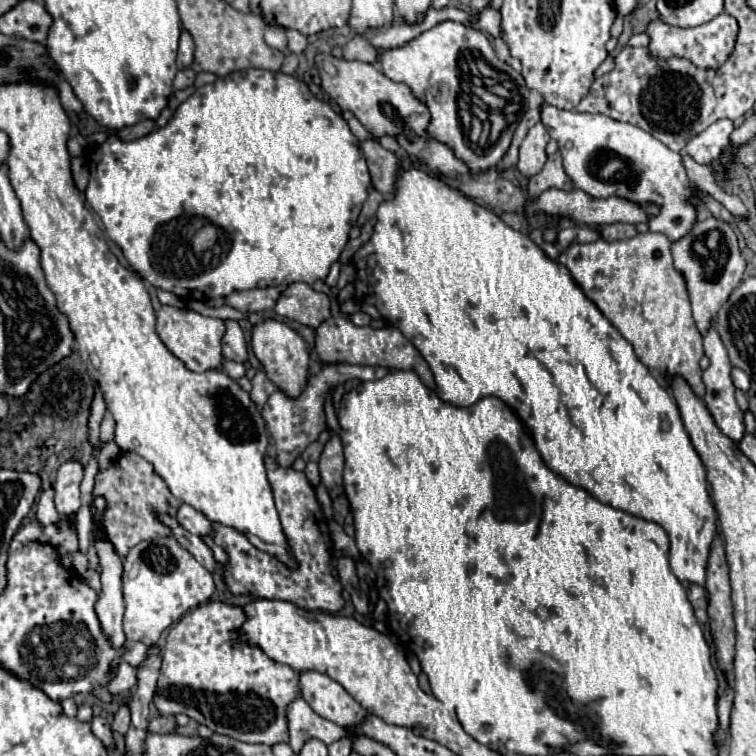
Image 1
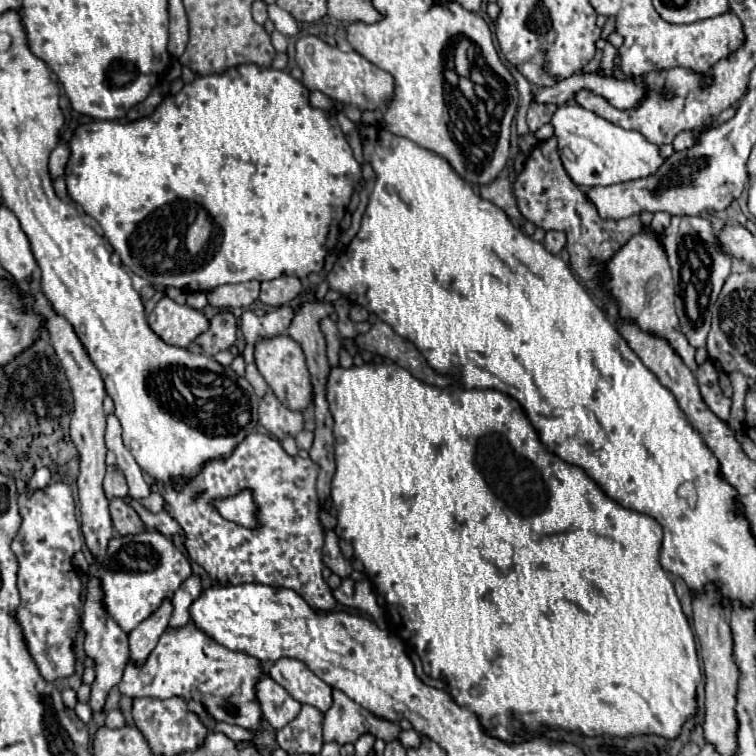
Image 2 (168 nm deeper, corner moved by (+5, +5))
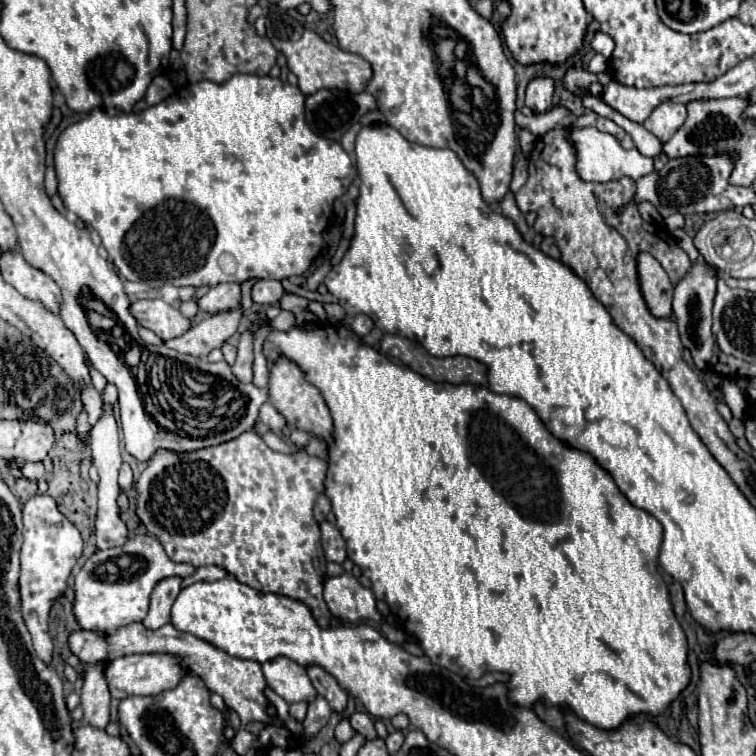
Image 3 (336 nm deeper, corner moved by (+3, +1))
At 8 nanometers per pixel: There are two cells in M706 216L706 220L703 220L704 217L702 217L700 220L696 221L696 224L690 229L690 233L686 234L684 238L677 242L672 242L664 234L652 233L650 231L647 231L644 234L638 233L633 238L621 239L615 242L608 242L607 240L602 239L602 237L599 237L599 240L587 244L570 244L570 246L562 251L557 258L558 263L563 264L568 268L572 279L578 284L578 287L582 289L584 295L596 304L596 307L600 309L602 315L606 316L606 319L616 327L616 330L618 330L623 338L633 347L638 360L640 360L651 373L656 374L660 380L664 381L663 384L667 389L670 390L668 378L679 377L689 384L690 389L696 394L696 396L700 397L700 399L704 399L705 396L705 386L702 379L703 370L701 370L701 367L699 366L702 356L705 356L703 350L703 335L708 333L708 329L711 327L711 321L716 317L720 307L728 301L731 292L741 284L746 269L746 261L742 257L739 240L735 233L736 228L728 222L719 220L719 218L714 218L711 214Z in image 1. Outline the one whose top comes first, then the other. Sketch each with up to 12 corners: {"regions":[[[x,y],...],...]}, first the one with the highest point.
{"regions":[[[711,214],[673,242],[701,334],[744,279],[736,228]],[[650,231],[557,261],[664,381],[704,399],[703,334]]]}

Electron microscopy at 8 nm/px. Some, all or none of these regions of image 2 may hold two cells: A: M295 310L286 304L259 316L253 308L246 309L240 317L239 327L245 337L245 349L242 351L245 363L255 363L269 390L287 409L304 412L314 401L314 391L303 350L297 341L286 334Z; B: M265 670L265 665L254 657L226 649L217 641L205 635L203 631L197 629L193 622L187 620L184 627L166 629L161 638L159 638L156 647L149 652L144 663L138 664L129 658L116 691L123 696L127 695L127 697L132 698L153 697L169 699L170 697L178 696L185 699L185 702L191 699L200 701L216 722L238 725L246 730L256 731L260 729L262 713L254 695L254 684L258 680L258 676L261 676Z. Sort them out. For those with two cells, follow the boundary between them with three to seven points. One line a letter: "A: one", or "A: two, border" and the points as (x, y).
A: two, border (285, 334), (263, 338), (253, 349), (254, 361)
B: one

